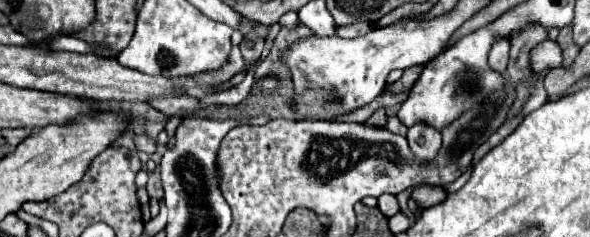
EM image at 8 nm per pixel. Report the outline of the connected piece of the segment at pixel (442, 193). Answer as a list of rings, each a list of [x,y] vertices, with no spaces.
[[[418,186],[412,190],[410,198],[420,206],[420,208],[430,208],[436,206],[438,202],[444,202],[448,196],[446,188],[442,186]]]

